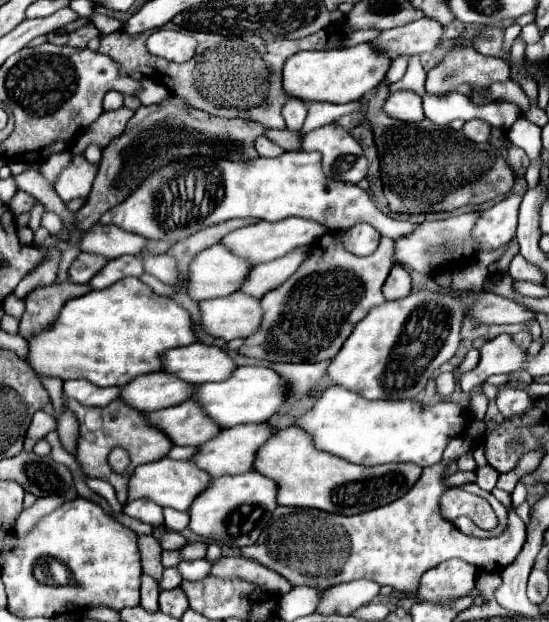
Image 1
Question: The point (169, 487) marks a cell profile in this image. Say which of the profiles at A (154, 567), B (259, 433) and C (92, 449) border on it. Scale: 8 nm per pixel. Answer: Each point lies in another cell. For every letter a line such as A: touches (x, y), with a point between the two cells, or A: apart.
A: apart
B: touches (202, 468)
C: touches (136, 468)

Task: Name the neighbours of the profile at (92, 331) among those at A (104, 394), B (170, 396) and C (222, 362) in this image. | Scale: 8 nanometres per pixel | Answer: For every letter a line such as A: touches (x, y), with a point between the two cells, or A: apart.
A: touches (93, 382)
B: touches (141, 374)
C: touches (172, 348)

